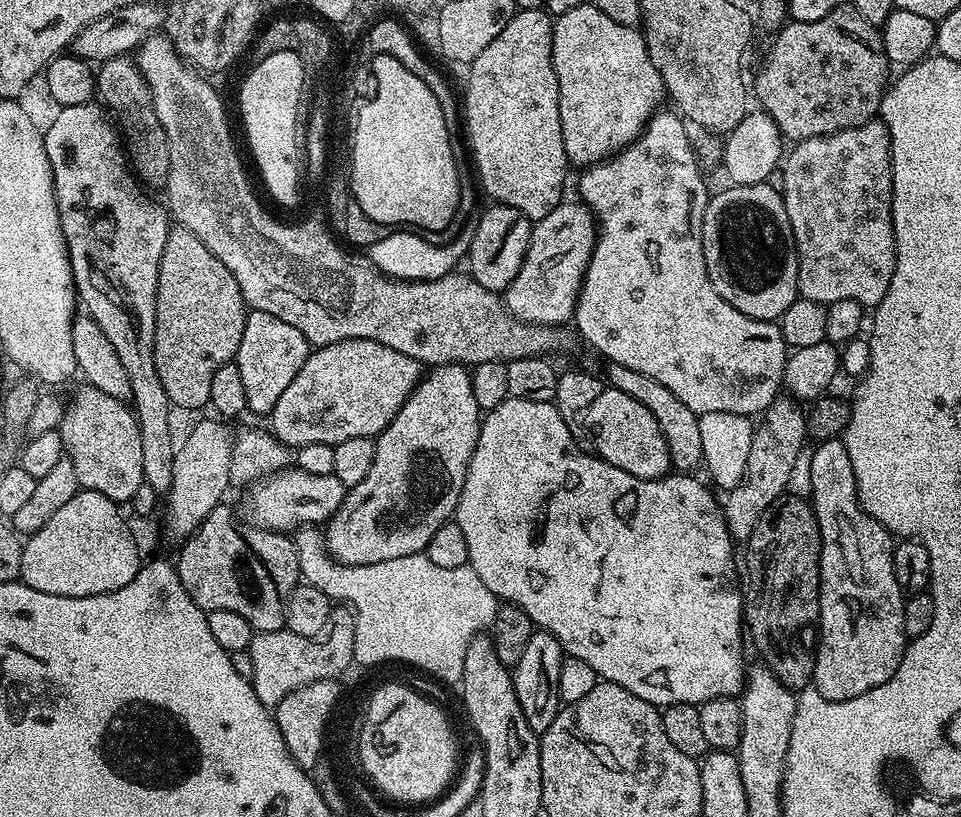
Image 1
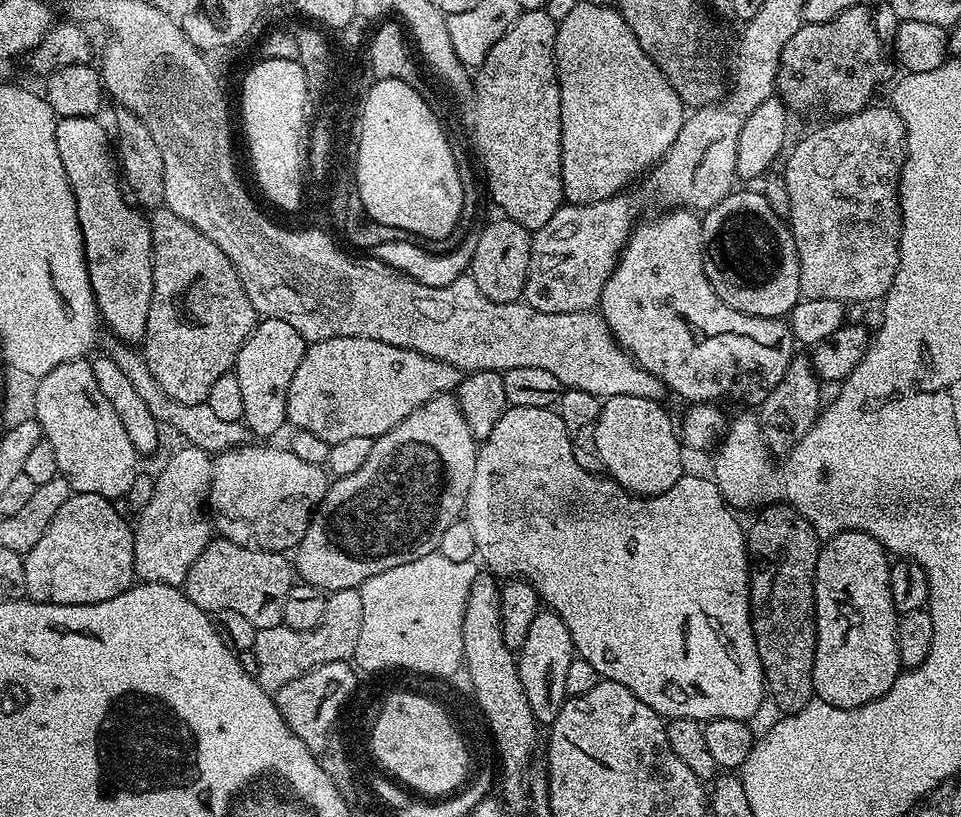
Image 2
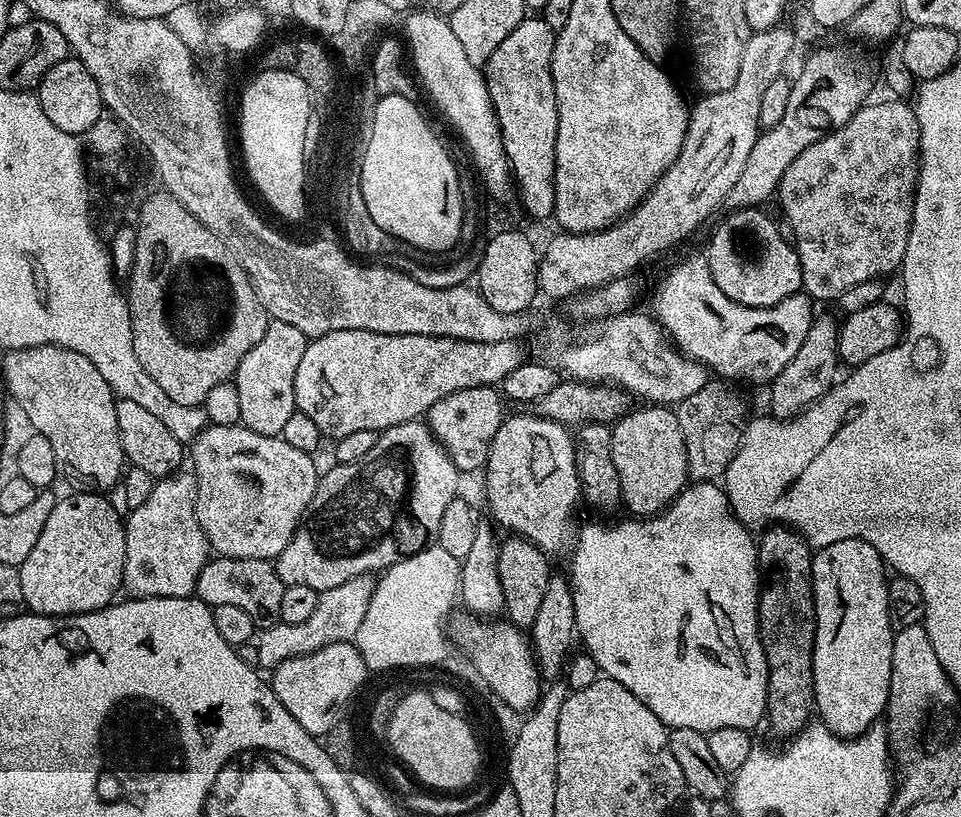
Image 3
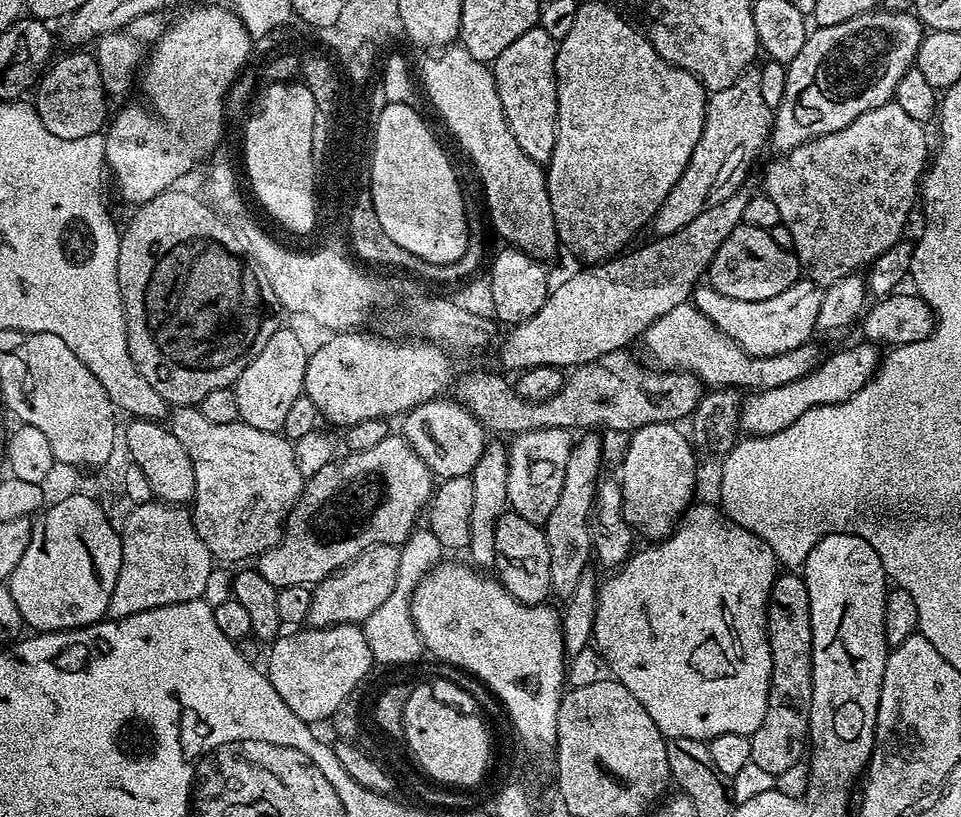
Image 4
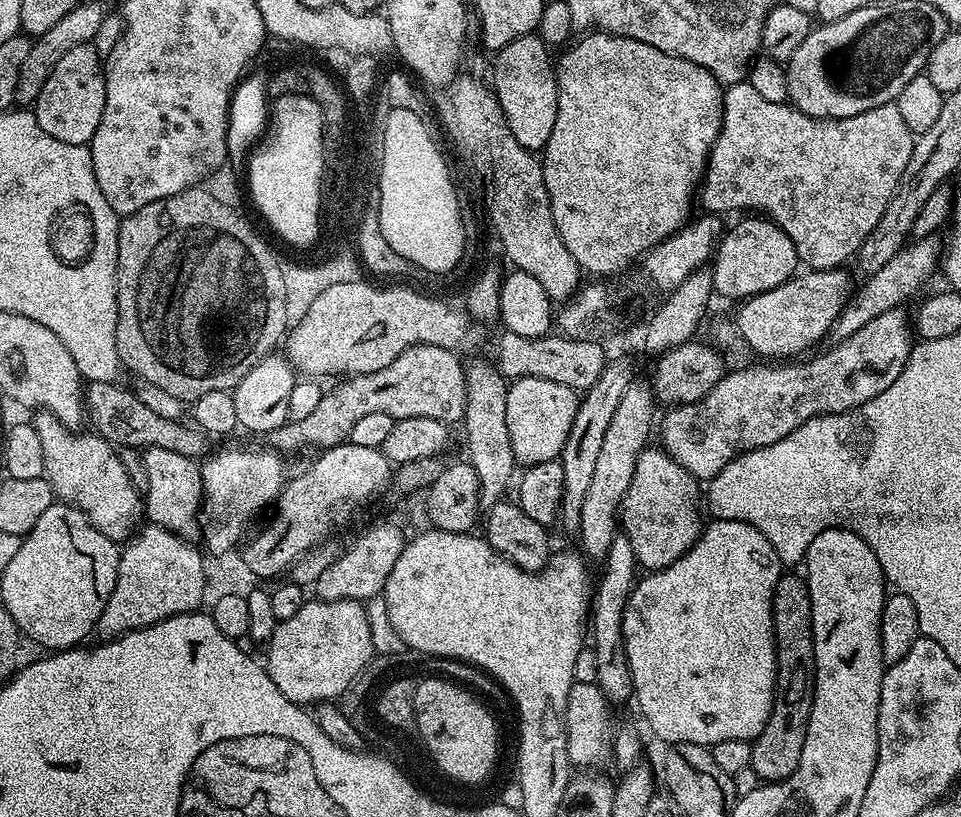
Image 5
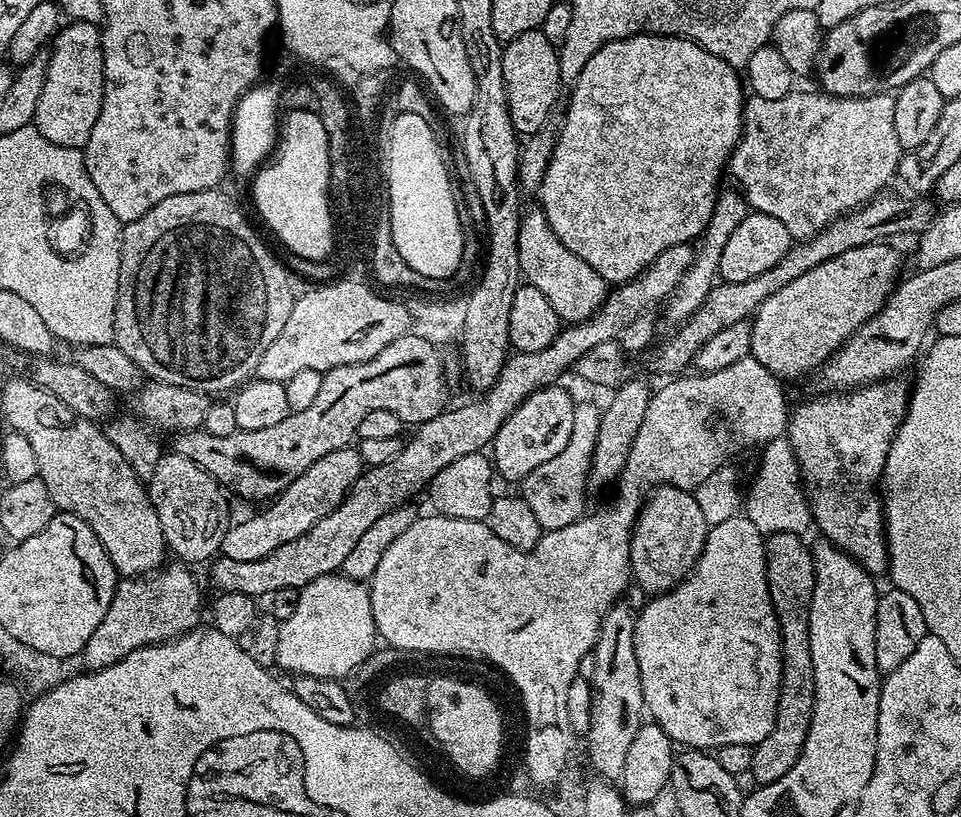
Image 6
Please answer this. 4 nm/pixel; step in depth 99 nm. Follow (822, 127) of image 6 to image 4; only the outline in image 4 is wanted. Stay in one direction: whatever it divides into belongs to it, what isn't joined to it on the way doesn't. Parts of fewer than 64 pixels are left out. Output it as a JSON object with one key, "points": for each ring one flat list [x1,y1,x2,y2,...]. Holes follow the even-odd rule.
{"points":[[749,70,742,73,734,86,726,86,726,90,718,90,711,93,708,98,708,109,706,110,706,122,702,126,702,138,698,138,698,146,694,146,694,154,690,154,690,162,686,170,682,170,682,178,674,182,674,190,666,194,666,202,656,211,656,216,650,225,651,231,656,236,669,236,674,230,682,230,686,222,698,218,702,210,710,210,718,206,718,202,730,198,739,188,745,187,748,171,756,160,756,155,769,143,772,134,773,109,762,102,762,86,760,85,760,73],[889,102,882,106,874,106,874,110,866,110,850,126,838,130,834,134,825,136,815,136,810,142,800,144,794,150,783,153,768,168,768,173,764,176,764,188,768,191,768,196,772,199,772,204,776,207,776,212,780,215,780,220,784,223,784,228,788,231,788,236,792,239,790,243,791,251,795,252,796,260,799,262,803,275,815,284,827,286,838,282,840,278,846,278,851,272,860,272,865,266,871,265,873,260,877,260,890,246,894,246,905,235,904,227,908,224,908,215,912,212,912,207,918,204,918,189,922,184,922,177,925,175,926,167,930,162,930,148,928,152,928,136,925,125,914,122,910,114,905,114,902,106,895,102]]}

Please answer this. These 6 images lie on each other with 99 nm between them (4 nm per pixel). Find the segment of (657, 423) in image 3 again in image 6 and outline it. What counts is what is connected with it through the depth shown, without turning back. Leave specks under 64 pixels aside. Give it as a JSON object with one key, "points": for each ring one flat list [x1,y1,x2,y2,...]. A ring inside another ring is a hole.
{"points":[[666,484,659,488,653,488,650,495,644,501,635,526,632,527,630,538,630,566,632,567,631,579,644,592,659,594,668,592,692,573,692,567,698,562,698,558,704,549,704,543,708,537,709,524,706,518,702,518,702,509,699,508,695,495,687,488,676,488,672,484]]}

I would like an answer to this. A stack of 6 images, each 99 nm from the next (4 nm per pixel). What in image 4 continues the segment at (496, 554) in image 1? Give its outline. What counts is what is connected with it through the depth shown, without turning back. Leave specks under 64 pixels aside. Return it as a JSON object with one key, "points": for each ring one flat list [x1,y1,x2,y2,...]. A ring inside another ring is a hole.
{"points":[[543,428,511,437,507,445,506,478,506,494,511,511,537,522,550,518,549,511,554,510,556,496,562,494,562,478,566,478,566,462,572,453,573,443,573,433,567,428],[693,503,680,521,677,529,672,535,659,541,652,548,644,548,633,551,625,564,615,569,614,574,608,581,599,585,596,594,596,617,594,618,594,630,592,638,594,647,600,653,603,663,611,675,638,702,650,718,654,718,654,726,668,740,674,738,694,738,705,742,718,738,718,734,742,734,751,736,756,733,758,726,762,726,762,718,766,718,768,709,768,691,770,690,770,674,772,673,772,659,770,658,770,642,768,641,768,595,774,586,778,575,778,561,774,550,762,542,750,530,738,526,729,516,715,503,699,504]]}

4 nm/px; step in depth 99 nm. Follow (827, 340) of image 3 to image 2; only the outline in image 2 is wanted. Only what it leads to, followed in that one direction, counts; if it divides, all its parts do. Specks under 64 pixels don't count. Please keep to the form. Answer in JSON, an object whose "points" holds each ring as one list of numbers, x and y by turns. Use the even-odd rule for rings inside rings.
{"points":[[793,355,786,366,786,374,782,374,778,386,766,394,766,398,758,406,758,430,764,436,764,444,773,457,783,458,792,451,792,447,814,426,816,417,822,411,820,400,822,381,812,369,811,359,807,355]]}

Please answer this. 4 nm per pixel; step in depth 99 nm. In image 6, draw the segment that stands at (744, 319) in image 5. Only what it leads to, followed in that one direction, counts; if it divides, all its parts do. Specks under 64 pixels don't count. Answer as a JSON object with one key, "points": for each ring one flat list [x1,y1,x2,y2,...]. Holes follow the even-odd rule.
{"points":[[877,242,846,250,846,254,806,270,782,290,770,294,750,320,755,360,784,382,823,366,871,316,880,312,901,279,900,256,888,244]]}

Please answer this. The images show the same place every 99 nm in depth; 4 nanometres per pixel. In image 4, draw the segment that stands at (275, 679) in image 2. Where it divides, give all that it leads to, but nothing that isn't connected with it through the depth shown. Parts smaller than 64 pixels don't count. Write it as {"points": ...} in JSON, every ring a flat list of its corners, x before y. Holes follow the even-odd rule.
{"points":[[375,544,358,558,354,558,345,568,330,574,322,583,312,588,312,601,307,623,314,628,329,628,335,624,359,624,365,620,394,594,394,586,398,582,398,562,400,548,394,544]]}

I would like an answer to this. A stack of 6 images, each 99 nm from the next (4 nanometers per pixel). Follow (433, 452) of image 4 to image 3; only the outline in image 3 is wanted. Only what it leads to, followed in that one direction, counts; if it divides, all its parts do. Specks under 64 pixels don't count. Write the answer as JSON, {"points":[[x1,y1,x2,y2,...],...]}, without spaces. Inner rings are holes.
{"points":[[470,386,466,390,454,390,454,394,446,394,446,398,430,406,426,413,426,423,436,433,436,441,446,450,462,474,479,473,487,464,494,434,498,434,506,418,503,403,505,401,495,387]]}

